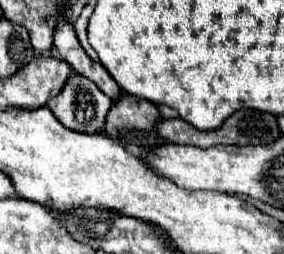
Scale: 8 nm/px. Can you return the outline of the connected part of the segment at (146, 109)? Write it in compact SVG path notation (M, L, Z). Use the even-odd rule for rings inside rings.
M123 93L107 115L105 133L121 143L155 149L165 143L155 129L161 119L157 105Z

